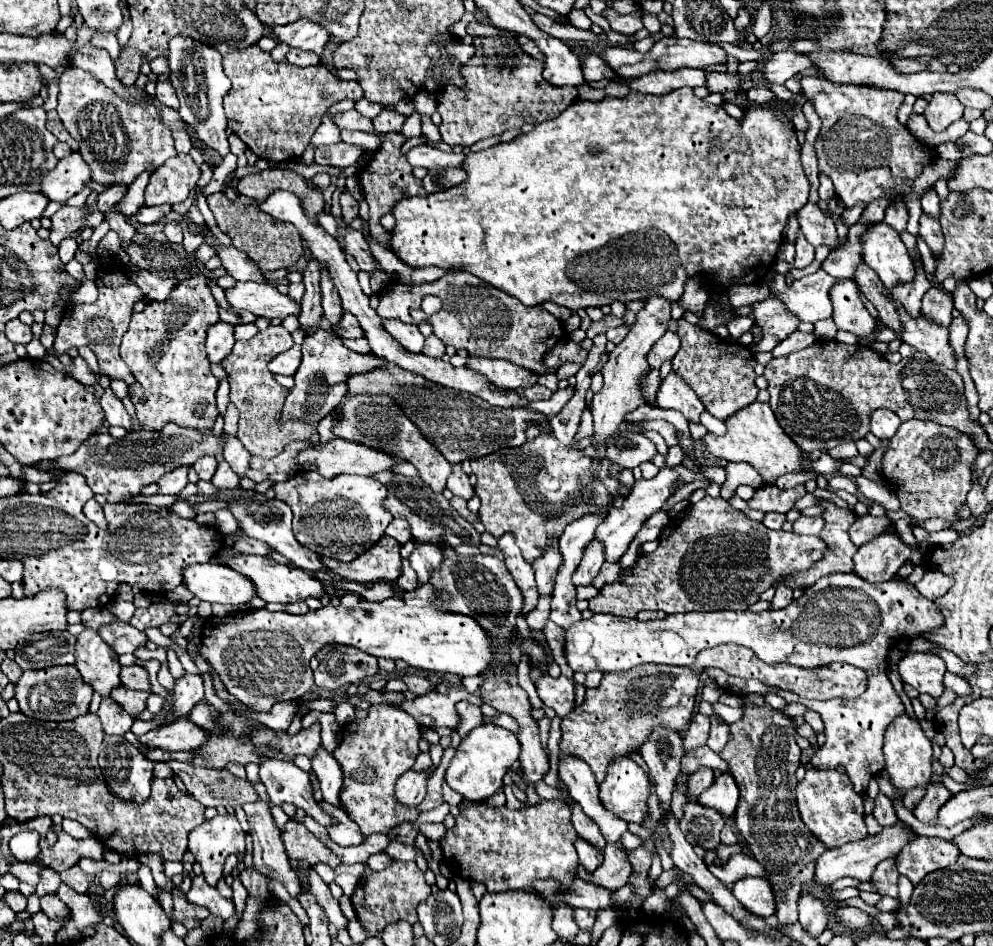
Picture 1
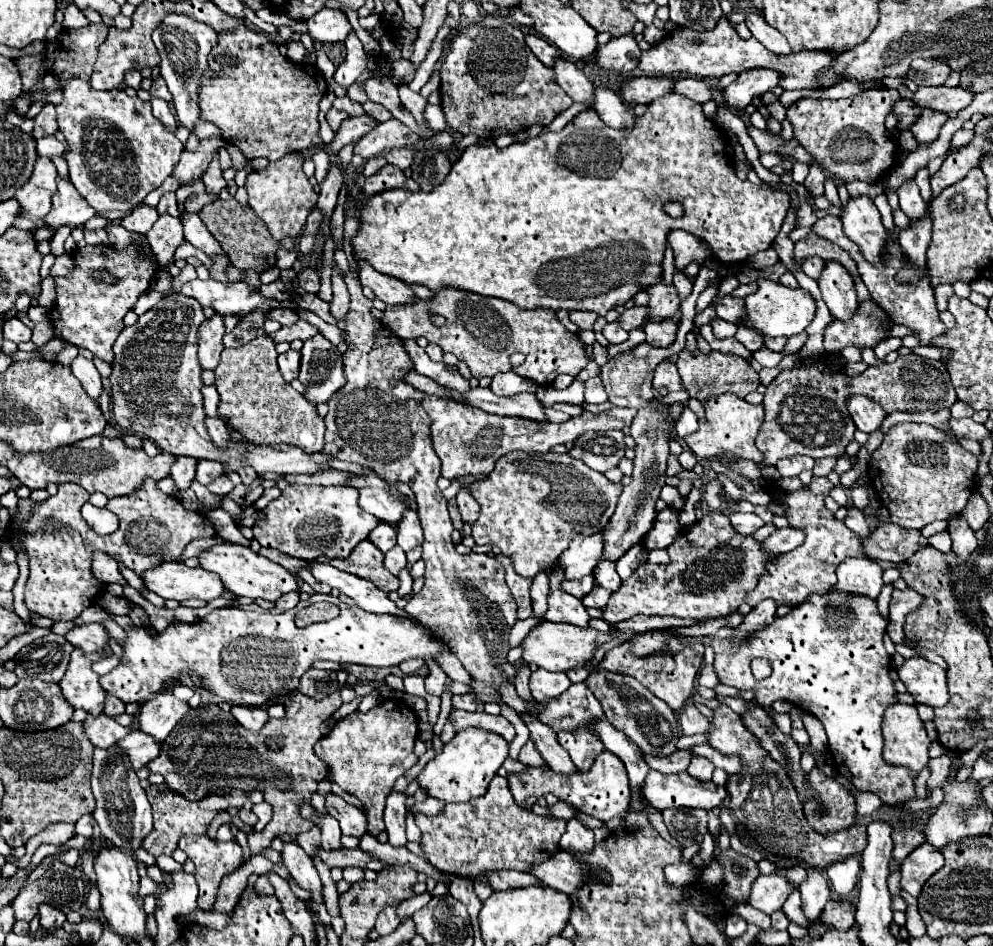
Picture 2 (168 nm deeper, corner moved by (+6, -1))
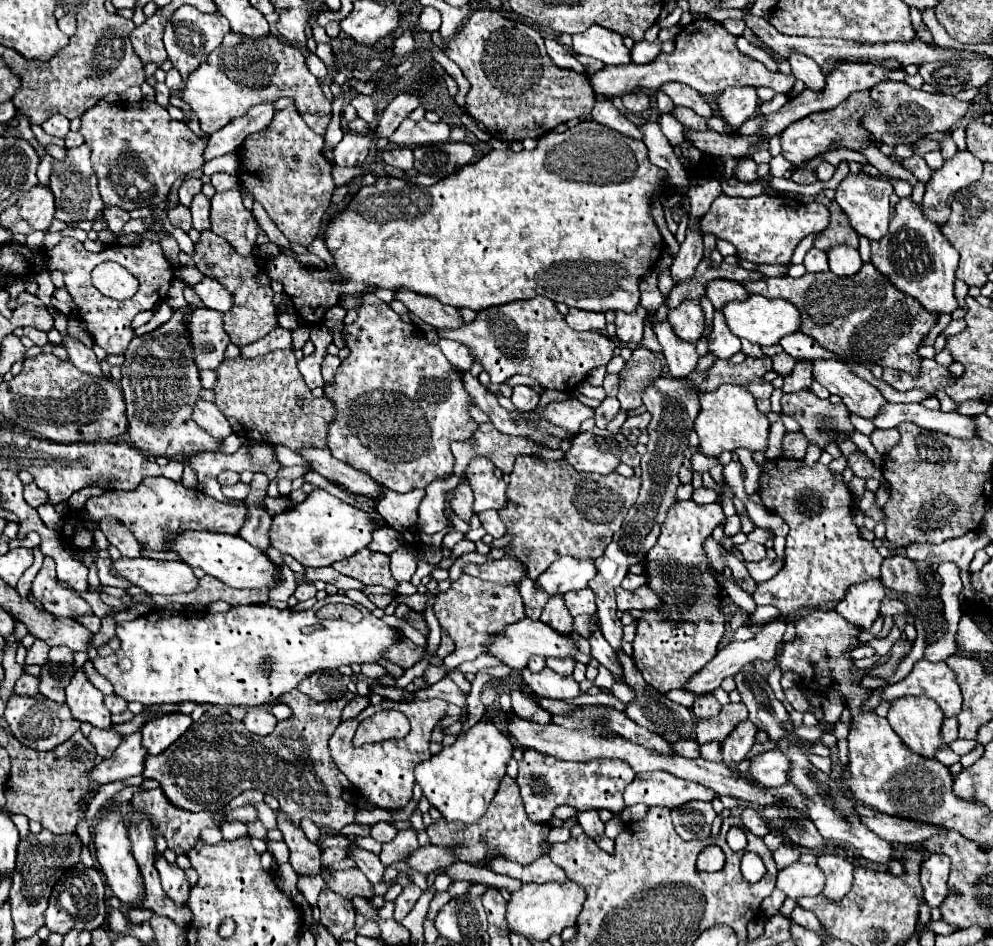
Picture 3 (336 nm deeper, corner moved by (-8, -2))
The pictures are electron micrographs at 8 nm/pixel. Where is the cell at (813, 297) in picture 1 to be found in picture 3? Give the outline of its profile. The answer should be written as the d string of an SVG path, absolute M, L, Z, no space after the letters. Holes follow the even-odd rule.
M754 294L754 296L748 296L744 302L728 302L722 314L726 316L726 322L732 334L736 334L738 338L746 338L760 346L778 344L782 336L788 336L800 330L800 310L796 310L792 302L786 302L782 298L770 300L770 298Z

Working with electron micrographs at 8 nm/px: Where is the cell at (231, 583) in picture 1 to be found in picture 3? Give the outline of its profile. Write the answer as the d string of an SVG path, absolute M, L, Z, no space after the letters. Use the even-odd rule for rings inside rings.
M118 558L112 574L118 574L148 594L182 594L192 592L200 584L186 562L166 562L152 558Z

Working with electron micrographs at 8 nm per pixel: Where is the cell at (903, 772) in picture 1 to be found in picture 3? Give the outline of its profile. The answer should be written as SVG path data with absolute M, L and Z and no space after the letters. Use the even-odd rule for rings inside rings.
M902 696L898 700L892 700L892 706L888 710L888 722L892 726L892 730L902 738L902 742L914 752L914 754L920 754L924 758L934 758L936 752L942 748L942 746L948 746L952 748L956 754L968 754L974 746L976 746L976 740L974 742L968 742L968 740L954 740L950 744L944 744L942 740L942 720L944 720L944 714L940 710L940 706L932 700L932 698L926 698L926 696Z

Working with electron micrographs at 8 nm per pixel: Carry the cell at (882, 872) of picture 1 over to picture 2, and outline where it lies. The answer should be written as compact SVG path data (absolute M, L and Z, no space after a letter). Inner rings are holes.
M944 753L942 757L938 759L930 759L930 769L932 769L932 775L926 783L927 798L934 787L940 787L940 783L944 781L944 777L950 773L950 765L952 765L952 755Z

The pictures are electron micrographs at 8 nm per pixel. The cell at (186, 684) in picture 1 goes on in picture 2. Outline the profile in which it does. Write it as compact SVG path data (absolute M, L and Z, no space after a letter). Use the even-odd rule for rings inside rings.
M162 691L158 693L158 697L146 701L140 707L138 729L162 743L174 729L174 725L188 713L188 709L190 707L184 701L176 699L168 691Z

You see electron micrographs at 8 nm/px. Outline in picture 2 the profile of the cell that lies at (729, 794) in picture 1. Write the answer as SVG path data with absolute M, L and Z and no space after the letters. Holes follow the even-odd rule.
M648 771L640 797L658 811L666 807L696 807L710 811L724 803L726 789L714 785L712 781L698 781L686 771L676 775Z

